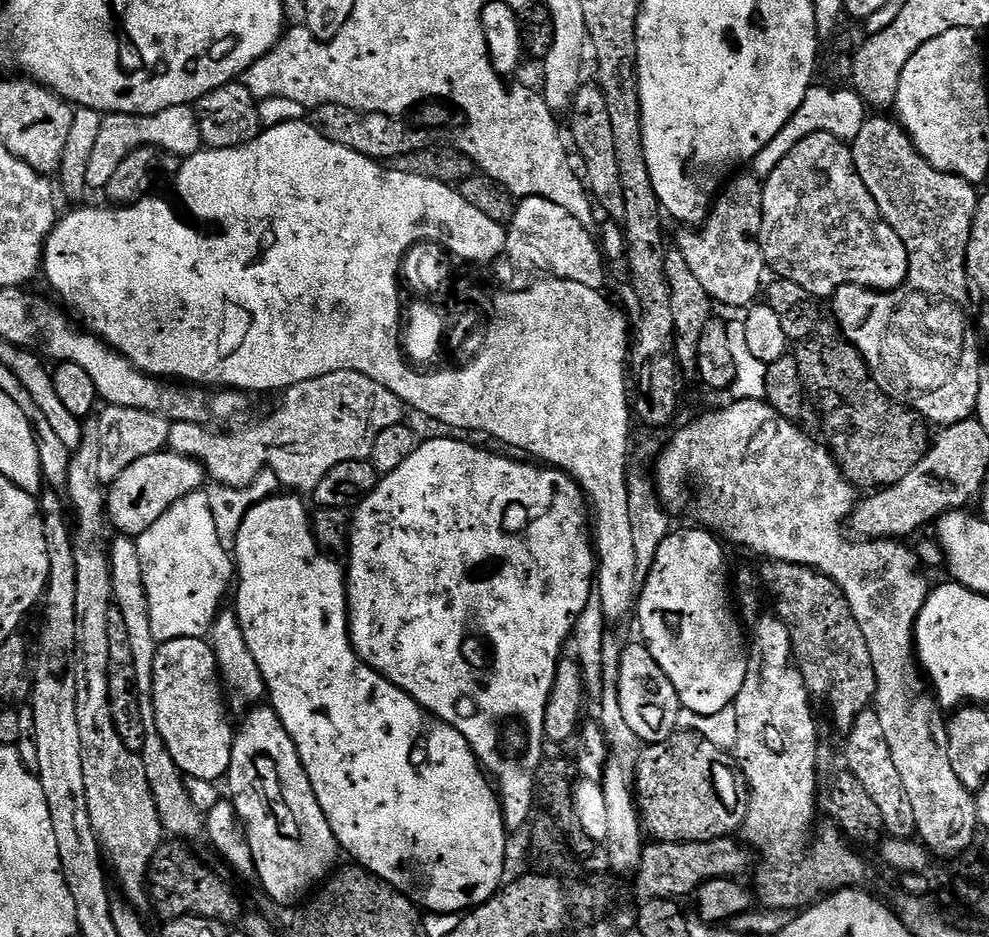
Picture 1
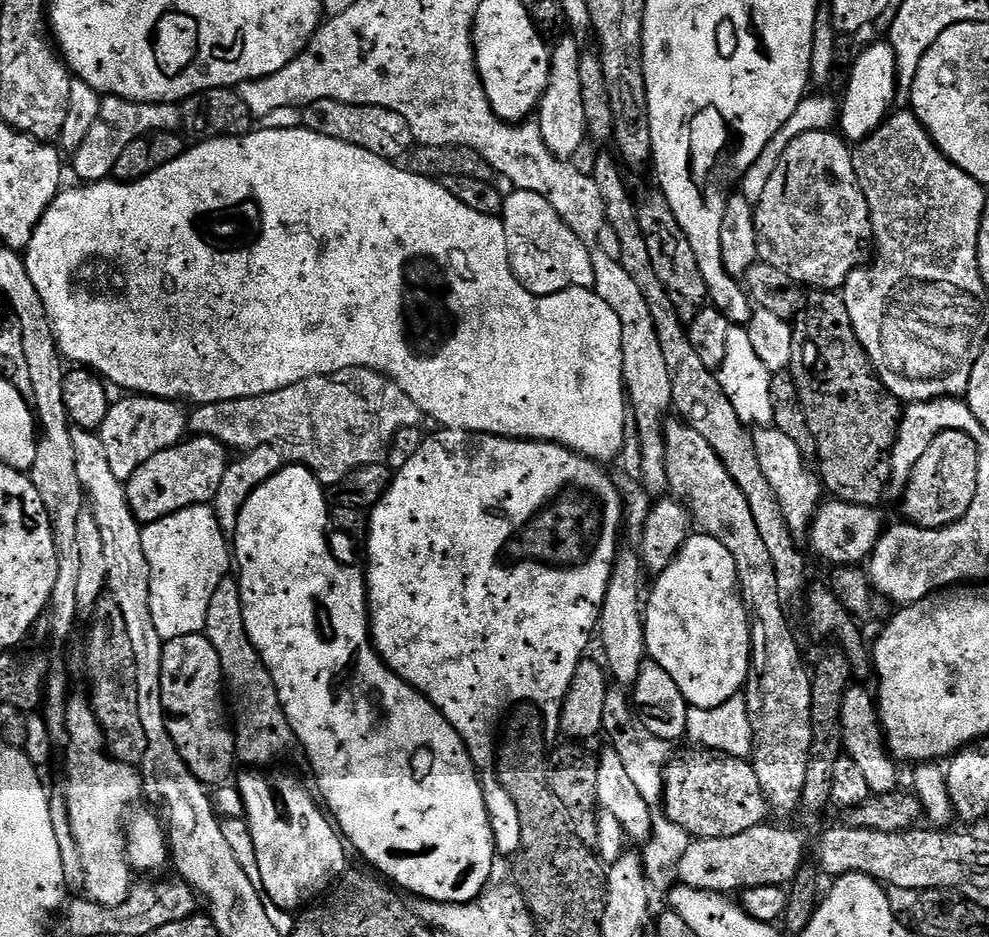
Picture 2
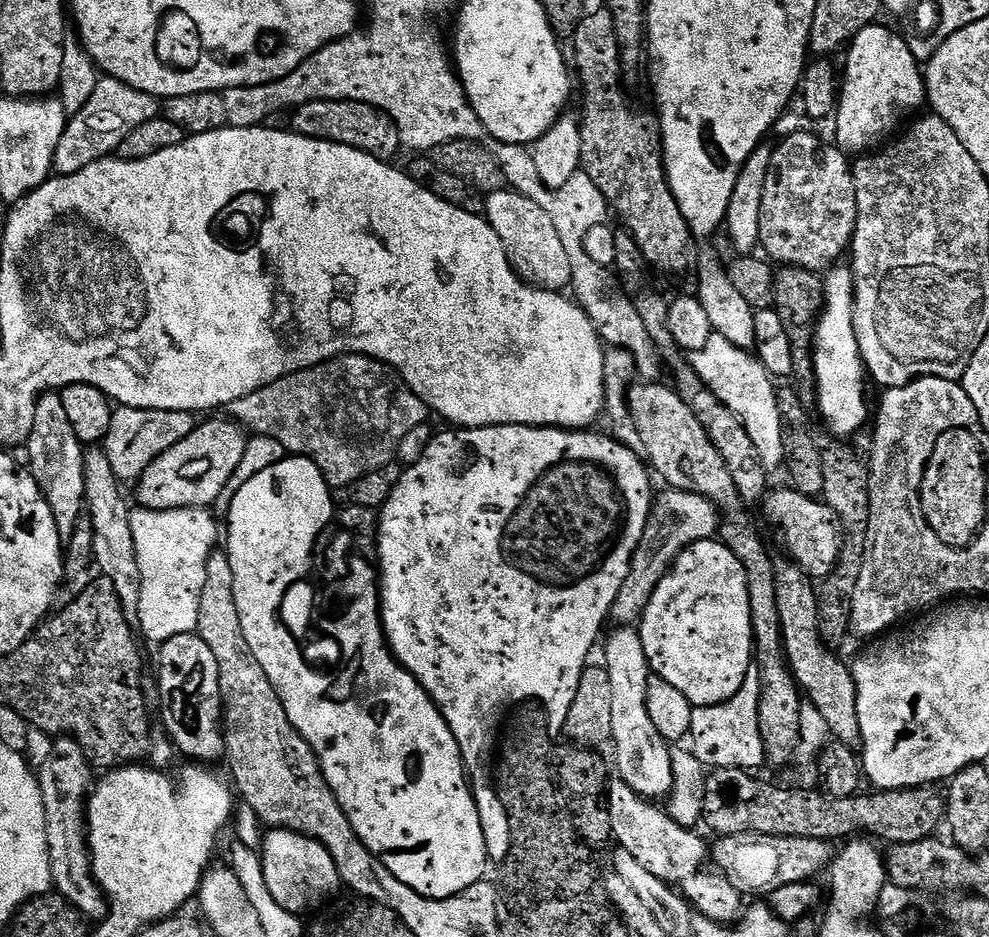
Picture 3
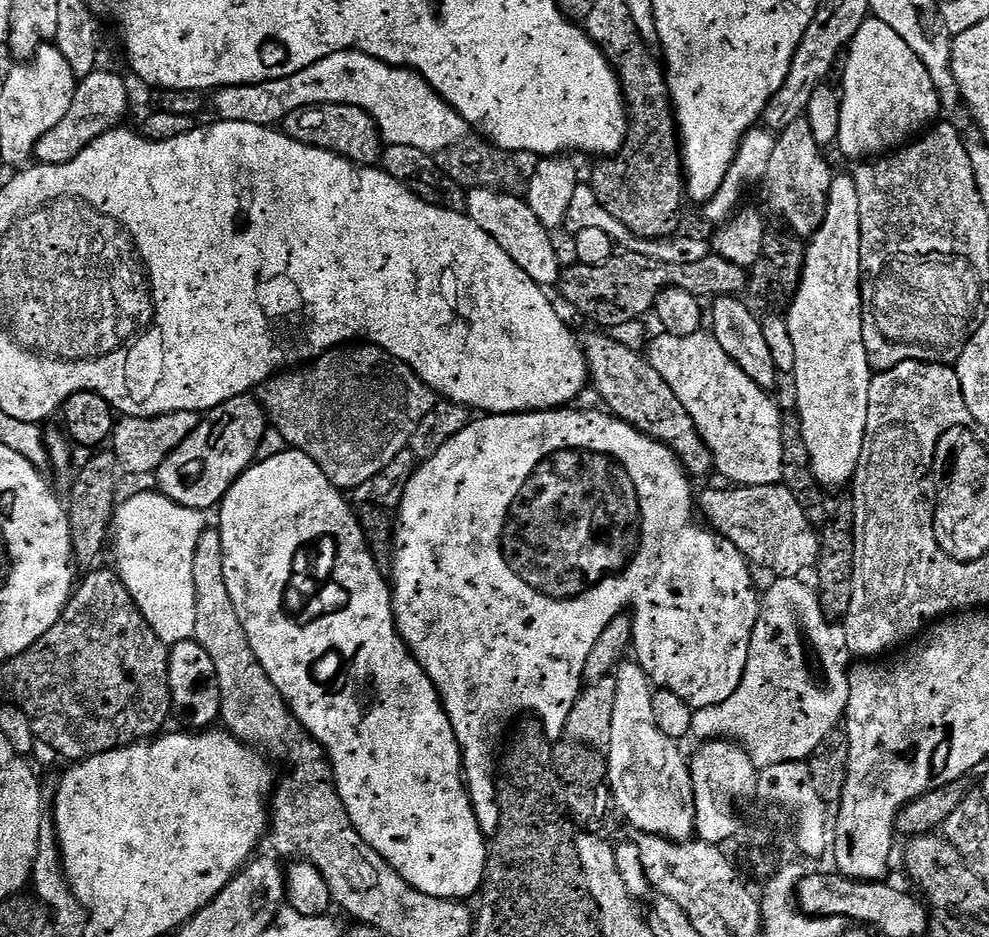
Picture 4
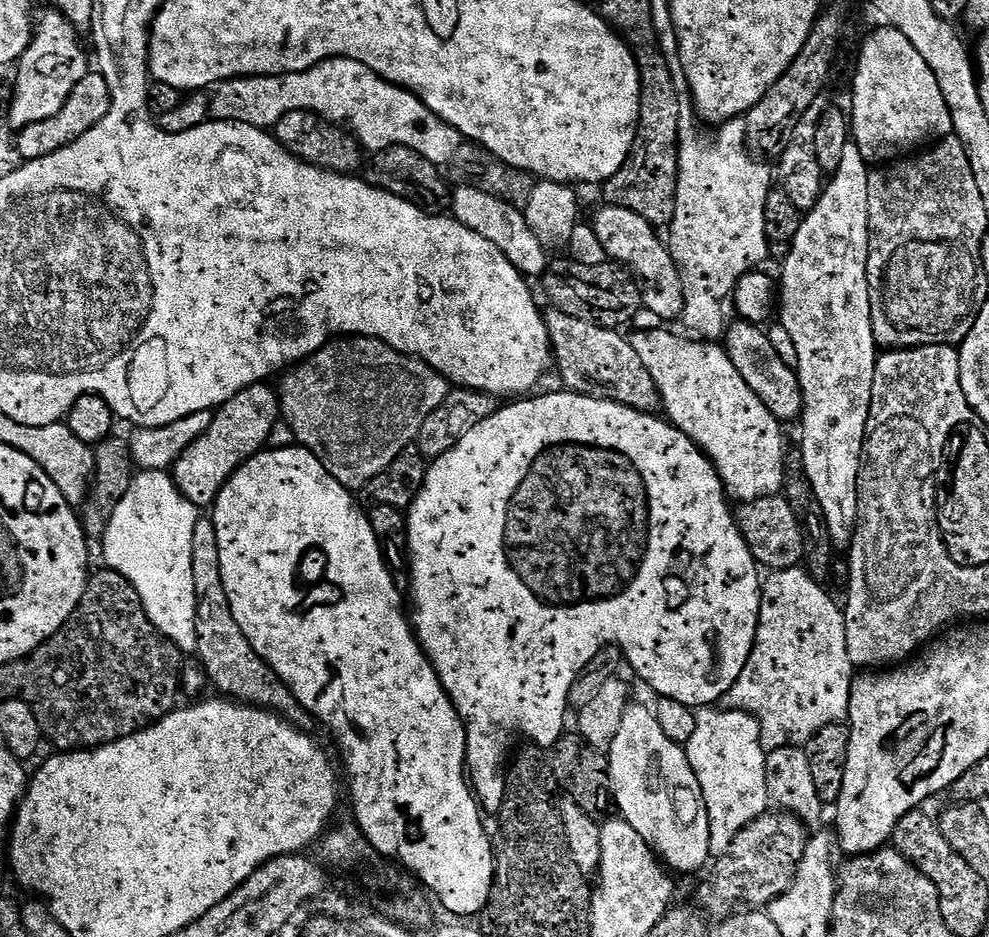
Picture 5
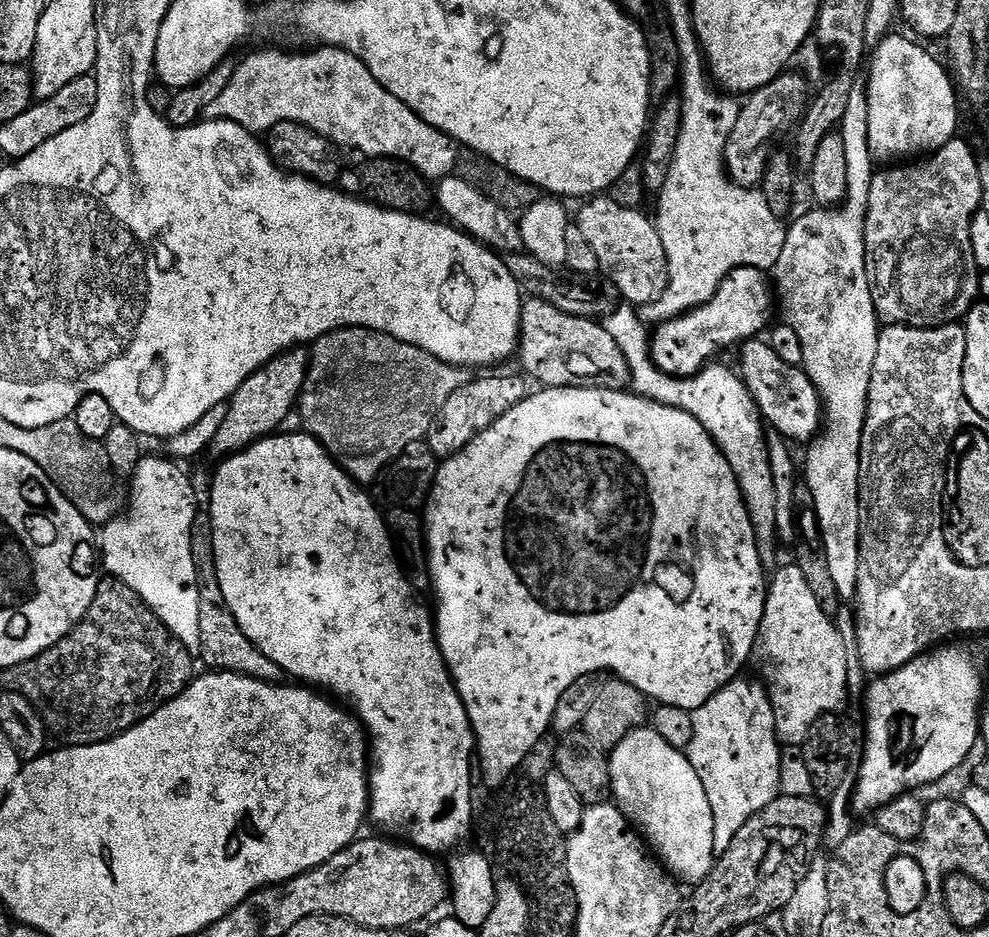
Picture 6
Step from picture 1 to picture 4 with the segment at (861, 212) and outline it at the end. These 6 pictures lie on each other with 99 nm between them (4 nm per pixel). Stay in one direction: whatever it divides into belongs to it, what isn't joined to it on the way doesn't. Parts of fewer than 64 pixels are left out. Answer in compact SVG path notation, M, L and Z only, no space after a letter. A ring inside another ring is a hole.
M802 118L786 126L777 135L774 155L770 157L766 181L768 204L788 223L785 224L787 231L801 238L811 238L826 218L828 188L834 179L834 171L824 161L824 156L818 142L814 142L814 130L810 130L810 122Z

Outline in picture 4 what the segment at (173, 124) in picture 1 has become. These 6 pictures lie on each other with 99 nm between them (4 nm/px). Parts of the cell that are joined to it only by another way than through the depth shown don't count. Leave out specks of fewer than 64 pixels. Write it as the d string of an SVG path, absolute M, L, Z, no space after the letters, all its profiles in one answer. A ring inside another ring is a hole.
M98 70L94 74L83 77L77 83L74 102L70 102L70 110L66 110L66 118L54 126L54 130L42 134L42 138L36 147L35 159L41 164L65 164L90 142L94 142L99 136L111 132L112 129L121 127L125 123L124 115L128 112L128 88L124 85L124 80L120 76L115 76L112 72Z

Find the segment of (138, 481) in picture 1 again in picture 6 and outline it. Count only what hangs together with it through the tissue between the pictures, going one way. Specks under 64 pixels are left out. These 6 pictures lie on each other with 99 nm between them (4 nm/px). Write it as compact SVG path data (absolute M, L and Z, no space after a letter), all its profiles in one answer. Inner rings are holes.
M303 347L293 348L290 352L275 356L268 365L259 368L253 376L246 378L246 382L242 382L242 386L238 386L232 399L227 401L226 422L222 422L222 428L218 434L214 434L211 455L227 458L276 432L278 422L282 422L282 418L286 418L286 414L297 407L304 378L308 373L308 357L309 353Z

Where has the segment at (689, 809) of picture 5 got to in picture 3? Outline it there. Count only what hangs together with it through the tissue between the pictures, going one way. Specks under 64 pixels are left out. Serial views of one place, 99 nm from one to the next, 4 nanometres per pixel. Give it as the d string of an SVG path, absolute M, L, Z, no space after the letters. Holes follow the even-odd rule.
M616 626L603 641L602 667L610 674L610 714L614 717L611 743L616 744L616 768L624 780L640 796L667 797L673 788L673 772L669 741L654 730L650 710L646 710L646 686L650 679L650 661L646 640L632 626ZM649 667L649 668L648 668ZM649 672L649 673L648 673Z

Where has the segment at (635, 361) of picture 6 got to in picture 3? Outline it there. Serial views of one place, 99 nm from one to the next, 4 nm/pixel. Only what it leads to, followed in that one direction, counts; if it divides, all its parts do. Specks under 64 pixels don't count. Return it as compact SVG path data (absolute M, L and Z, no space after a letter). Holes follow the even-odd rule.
M713 334L702 350L691 353L690 363L709 390L744 423L750 442L758 446L762 466L769 470L779 469L784 463L784 424L778 414L778 388L772 385L775 384L773 377L769 376L755 355Z

